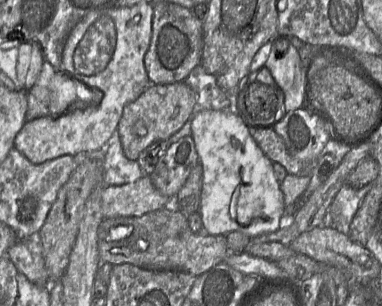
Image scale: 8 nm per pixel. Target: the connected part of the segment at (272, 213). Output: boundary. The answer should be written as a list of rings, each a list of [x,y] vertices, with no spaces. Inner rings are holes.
[[[197,109],[190,118],[191,137],[203,169],[200,208],[206,233],[226,236],[240,231],[249,238],[276,232],[285,213],[273,162],[263,153],[240,115],[233,111]]]

